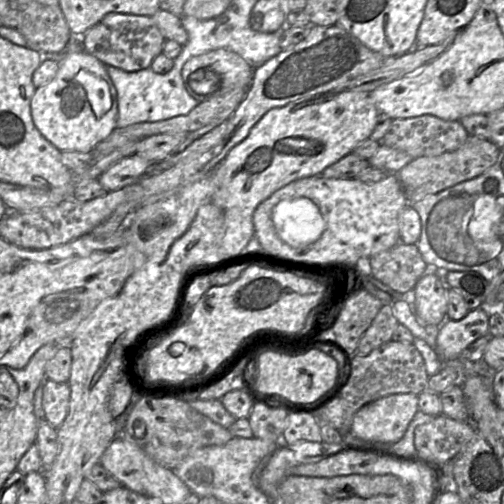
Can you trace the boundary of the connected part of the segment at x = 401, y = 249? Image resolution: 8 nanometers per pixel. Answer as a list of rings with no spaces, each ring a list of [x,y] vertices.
[[[402,242],[369,260],[372,276],[399,293],[414,289],[427,268],[417,245]]]

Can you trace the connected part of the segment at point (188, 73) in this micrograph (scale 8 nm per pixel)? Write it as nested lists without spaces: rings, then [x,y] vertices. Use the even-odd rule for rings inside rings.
[[[216,49],[191,57],[182,68],[182,78],[188,93],[198,102],[225,94],[237,87],[249,87],[254,68],[238,53]]]

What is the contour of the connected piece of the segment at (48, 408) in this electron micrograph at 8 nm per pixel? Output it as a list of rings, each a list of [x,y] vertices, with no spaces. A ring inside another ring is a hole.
[[[46,379],[43,382],[43,409],[45,419],[55,428],[65,420],[70,403],[71,389],[68,382]]]

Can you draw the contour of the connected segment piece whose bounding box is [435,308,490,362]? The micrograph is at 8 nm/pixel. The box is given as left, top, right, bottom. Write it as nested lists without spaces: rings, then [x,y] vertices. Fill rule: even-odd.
[[[470,310],[461,320],[446,319],[439,327],[435,350],[442,360],[459,359],[462,352],[478,338],[489,334],[490,311]]]

